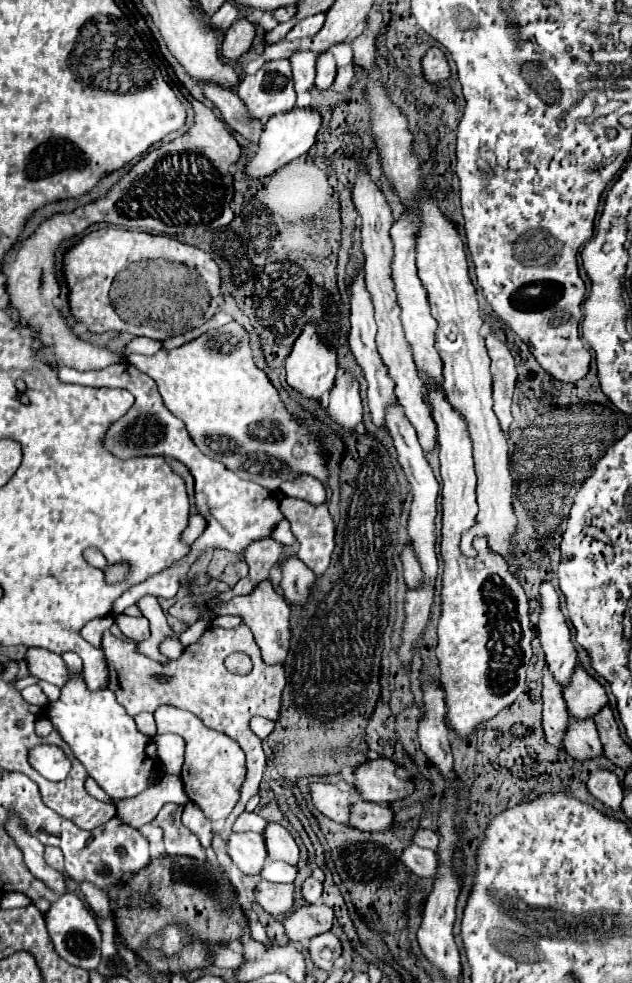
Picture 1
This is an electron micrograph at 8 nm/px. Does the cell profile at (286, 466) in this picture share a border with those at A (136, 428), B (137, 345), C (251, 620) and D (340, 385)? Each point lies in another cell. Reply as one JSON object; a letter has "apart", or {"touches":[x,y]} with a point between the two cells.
{"A":{"touches":[190,433]},"B":{"touches":[144,354]},"C":"apart","D":"apart"}

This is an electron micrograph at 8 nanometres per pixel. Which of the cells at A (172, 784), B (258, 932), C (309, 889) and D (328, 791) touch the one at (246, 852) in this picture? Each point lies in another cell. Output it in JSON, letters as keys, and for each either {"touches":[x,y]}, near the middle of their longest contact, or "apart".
{"A":"apart","B":"apart","C":"apart","D":"apart"}

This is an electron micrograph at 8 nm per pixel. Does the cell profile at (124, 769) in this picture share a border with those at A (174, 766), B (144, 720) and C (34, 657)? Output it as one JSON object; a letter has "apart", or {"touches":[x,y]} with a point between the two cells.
{"A":{"touches":[157,753]},"B":{"touches":[140,729]},"C":{"touches":[67,670]}}

